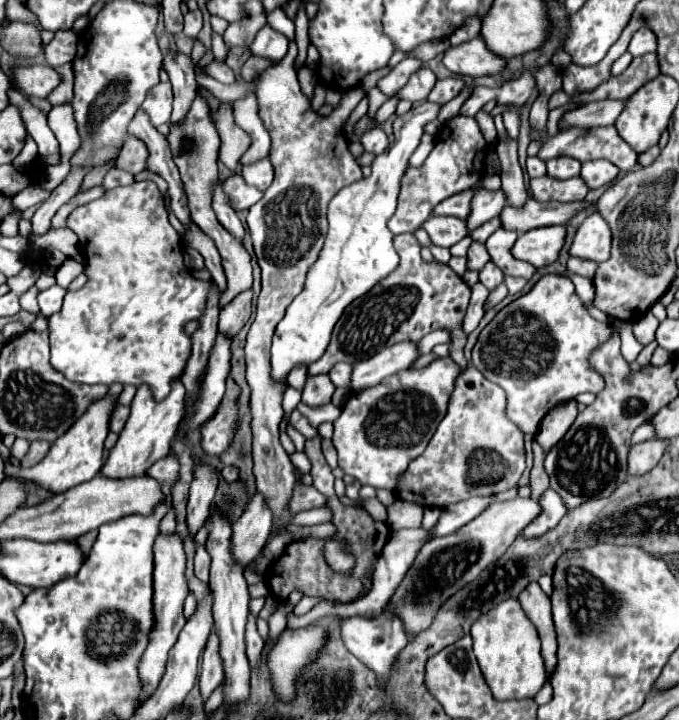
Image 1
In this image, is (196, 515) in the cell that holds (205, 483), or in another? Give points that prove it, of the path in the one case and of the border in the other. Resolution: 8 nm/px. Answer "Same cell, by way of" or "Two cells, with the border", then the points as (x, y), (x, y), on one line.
Same cell, by way of (200, 508)

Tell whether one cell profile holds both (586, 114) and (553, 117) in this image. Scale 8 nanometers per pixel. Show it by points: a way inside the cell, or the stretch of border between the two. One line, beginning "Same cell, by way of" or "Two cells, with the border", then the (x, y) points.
Two cells, with the border (560, 128), (559, 121), (561, 117), (566, 112), (577, 109), (581, 104)

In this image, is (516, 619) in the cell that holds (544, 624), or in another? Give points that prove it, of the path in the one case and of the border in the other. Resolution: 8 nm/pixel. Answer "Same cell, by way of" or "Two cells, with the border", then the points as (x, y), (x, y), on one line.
Two cells, with the border (518, 599), (523, 611), (525, 611), (539, 634), (541, 655), (543, 656), (547, 672), (546, 682)

